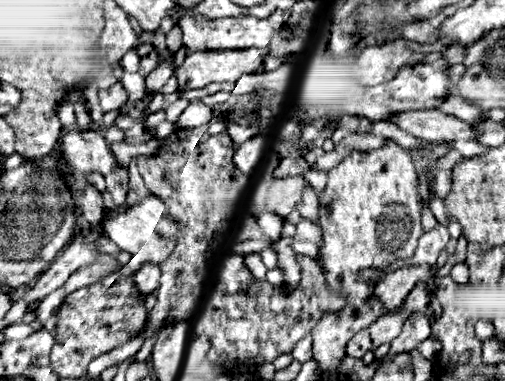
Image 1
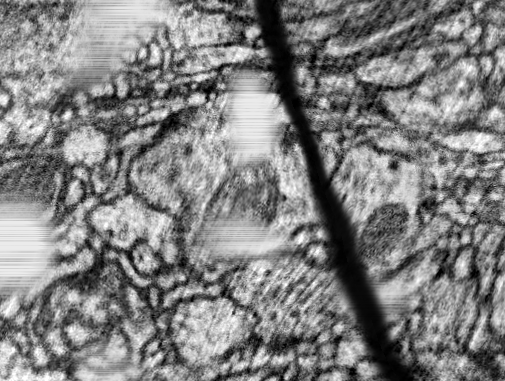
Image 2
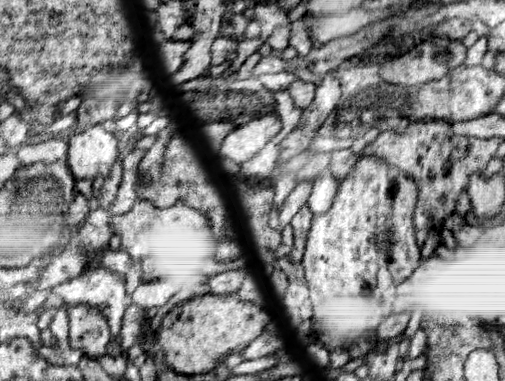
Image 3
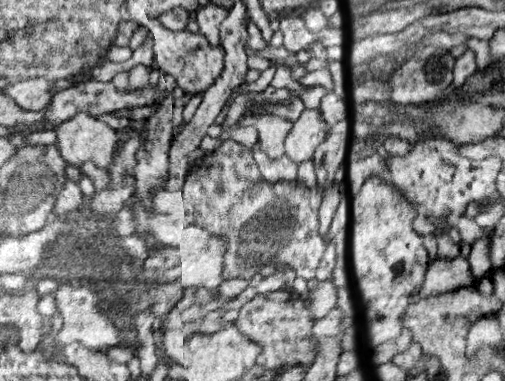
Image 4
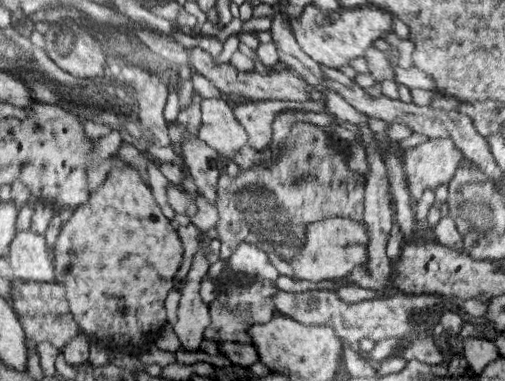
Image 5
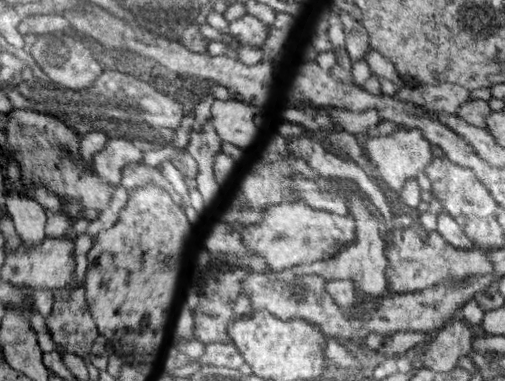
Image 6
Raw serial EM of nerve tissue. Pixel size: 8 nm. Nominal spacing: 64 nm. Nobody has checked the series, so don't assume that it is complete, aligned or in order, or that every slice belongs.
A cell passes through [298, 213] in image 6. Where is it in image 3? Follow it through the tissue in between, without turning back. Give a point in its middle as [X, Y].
[144, 229]

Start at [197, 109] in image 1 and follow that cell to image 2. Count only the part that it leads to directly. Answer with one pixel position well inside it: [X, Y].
[195, 99]

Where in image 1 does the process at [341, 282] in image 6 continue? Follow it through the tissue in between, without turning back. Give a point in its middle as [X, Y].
[147, 277]

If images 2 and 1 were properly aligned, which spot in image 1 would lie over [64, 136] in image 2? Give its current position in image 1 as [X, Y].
[72, 140]

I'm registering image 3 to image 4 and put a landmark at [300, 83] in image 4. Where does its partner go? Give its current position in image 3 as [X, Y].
[268, 75]

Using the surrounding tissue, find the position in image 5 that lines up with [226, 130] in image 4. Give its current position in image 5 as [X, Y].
[310, 107]

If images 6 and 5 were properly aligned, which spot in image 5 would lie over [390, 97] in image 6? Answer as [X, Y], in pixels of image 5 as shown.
[433, 112]

